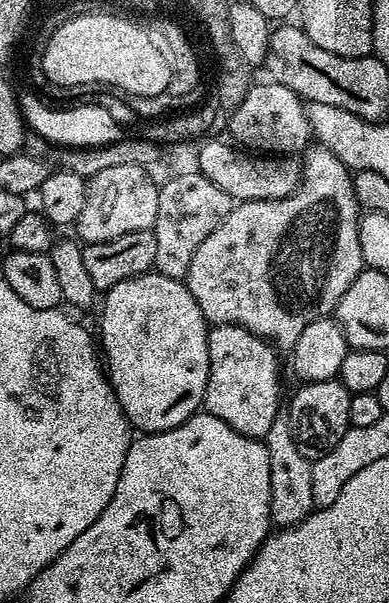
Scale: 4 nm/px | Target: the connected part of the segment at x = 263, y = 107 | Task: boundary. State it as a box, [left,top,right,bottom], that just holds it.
[229,83,311,155]

